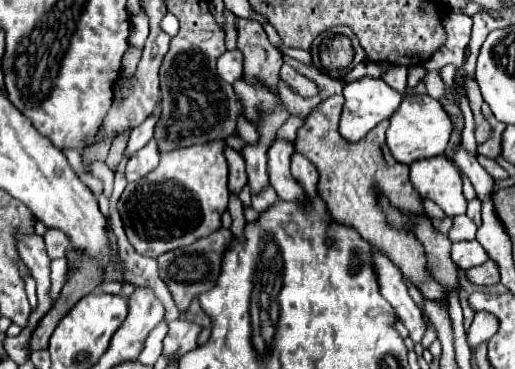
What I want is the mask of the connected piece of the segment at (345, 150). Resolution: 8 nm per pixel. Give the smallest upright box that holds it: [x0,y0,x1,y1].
[294,95,444,299]

